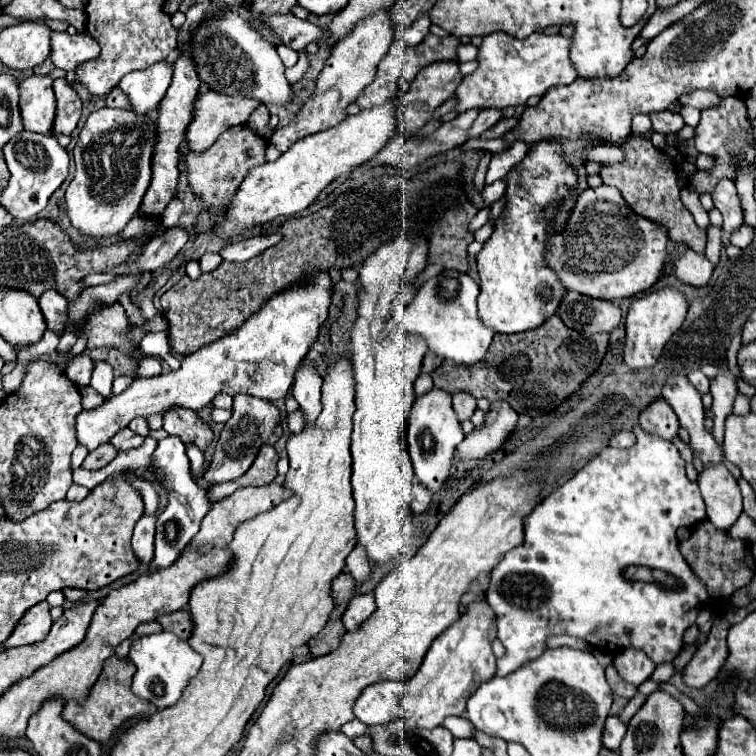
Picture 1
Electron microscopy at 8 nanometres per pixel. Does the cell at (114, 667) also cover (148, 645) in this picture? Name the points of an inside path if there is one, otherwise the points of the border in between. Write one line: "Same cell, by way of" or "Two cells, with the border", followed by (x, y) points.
Two cells, with the border (128, 656), (130, 663), (133, 663), (134, 667), (136, 667), (132, 683), (133, 692), (142, 699), (154, 704), (157, 710)

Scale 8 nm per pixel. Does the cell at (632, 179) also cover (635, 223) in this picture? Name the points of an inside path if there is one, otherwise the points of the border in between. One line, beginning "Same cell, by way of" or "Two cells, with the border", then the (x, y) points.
Two cells, with the border (604, 183), (618, 188), (633, 212), (666, 226), (671, 242)

